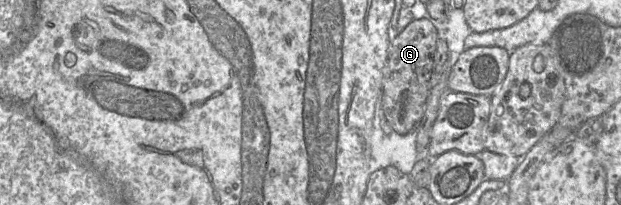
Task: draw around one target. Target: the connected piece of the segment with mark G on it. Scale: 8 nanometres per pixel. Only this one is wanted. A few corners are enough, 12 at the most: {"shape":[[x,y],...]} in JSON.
{"shape":[[417,19],[389,44],[381,105],[395,133],[422,120],[438,31]]}

